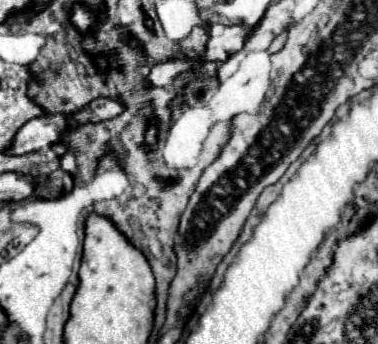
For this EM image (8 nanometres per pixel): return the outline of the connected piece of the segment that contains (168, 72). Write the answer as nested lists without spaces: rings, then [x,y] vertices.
[[[184,61],[160,63],[160,65],[156,65],[156,67],[152,69],[152,73],[150,73],[148,79],[150,79],[150,83],[152,83],[154,87],[166,87],[166,85],[172,83],[172,79],[174,79],[178,73],[182,73],[184,69],[194,67],[194,65],[198,65],[198,63],[184,63]]]

